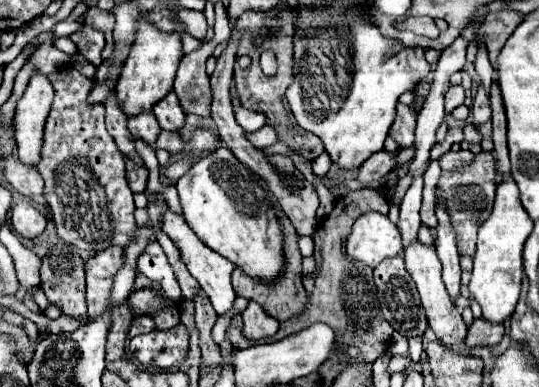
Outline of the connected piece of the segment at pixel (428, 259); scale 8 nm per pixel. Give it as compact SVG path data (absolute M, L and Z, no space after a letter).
M419 240L417 242L411 242L409 248L405 248L405 266L407 266L407 272L411 274L411 278L415 280L417 284L417 290L419 290L419 296L421 296L421 304L427 312L427 320L429 320L429 326L433 328L433 332L437 334L437 338L445 344L445 346L459 346L465 336L467 336L467 326L461 318L461 312L453 306L445 286L443 286L443 280L441 280L441 262L435 254L435 246L425 246L421 244Z

